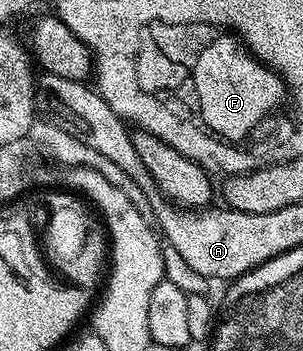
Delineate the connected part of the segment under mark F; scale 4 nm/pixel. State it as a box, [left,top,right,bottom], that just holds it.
[197,33,287,135]

